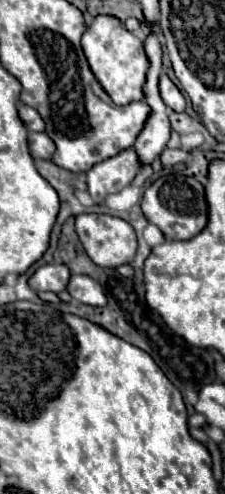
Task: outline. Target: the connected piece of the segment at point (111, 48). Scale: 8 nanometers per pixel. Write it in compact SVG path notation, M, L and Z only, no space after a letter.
M97 17L93 25L83 33L81 47L93 75L115 105L127 105L131 101L143 99L147 57L143 53L143 43L133 33L129 33L121 21L117 21L115 17Z

